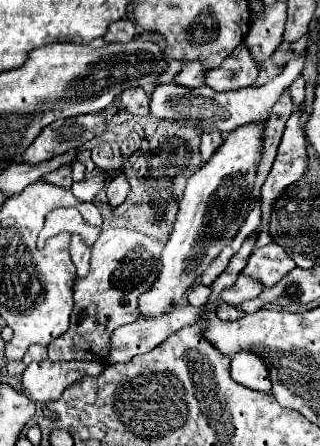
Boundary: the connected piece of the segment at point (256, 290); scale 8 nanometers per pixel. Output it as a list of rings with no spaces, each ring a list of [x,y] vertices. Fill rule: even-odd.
[[[239,275],[239,277],[237,277],[237,281],[235,281],[229,289],[225,289],[225,291],[223,291],[221,299],[223,299],[225,303],[233,305],[233,307],[239,307],[241,303],[245,303],[245,301],[251,301],[251,299],[259,297],[261,289],[263,289],[261,281],[251,279],[251,277],[245,277],[245,275]]]

